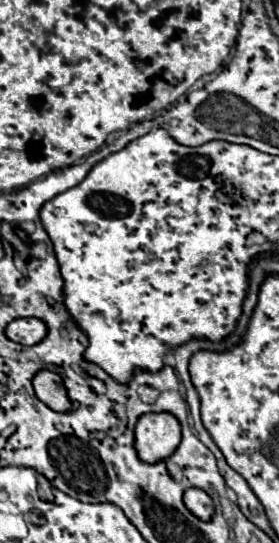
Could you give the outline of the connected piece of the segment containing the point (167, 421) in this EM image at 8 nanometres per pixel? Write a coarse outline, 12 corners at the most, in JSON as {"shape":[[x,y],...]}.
{"shape":[[146,413],[134,431],[140,461],[168,459],[180,443],[170,413]]}

